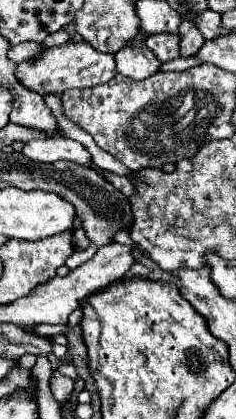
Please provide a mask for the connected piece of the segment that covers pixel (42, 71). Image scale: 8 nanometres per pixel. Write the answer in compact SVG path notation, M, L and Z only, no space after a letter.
M66 43L60 47L50 47L42 53L42 57L34 59L32 63L18 65L18 79L26 87L36 89L40 95L64 93L68 89L88 89L88 87L104 85L114 75L116 75L114 55L96 51L90 43Z

